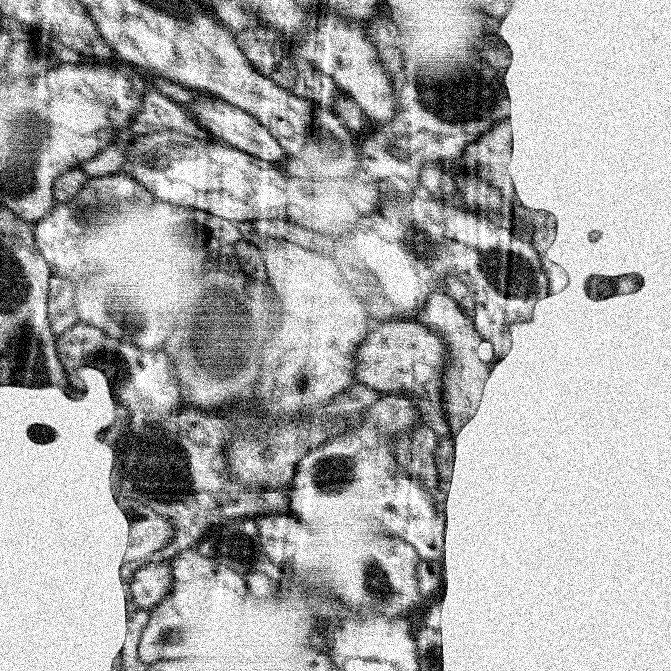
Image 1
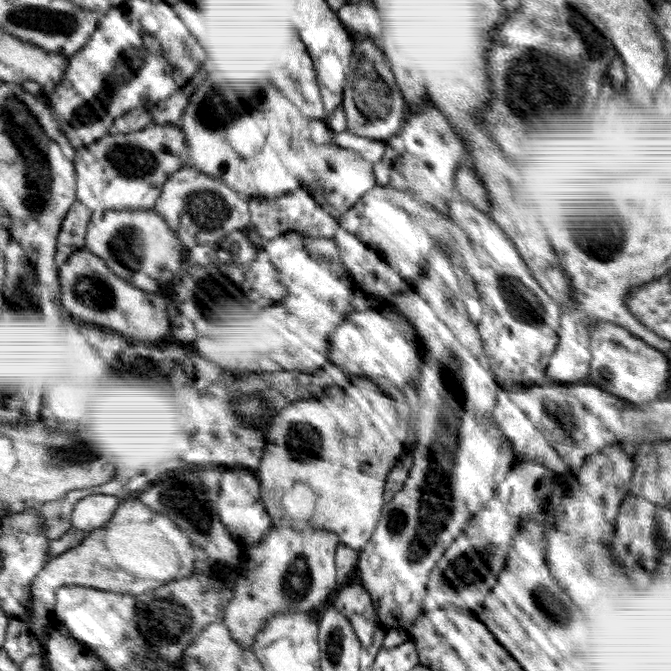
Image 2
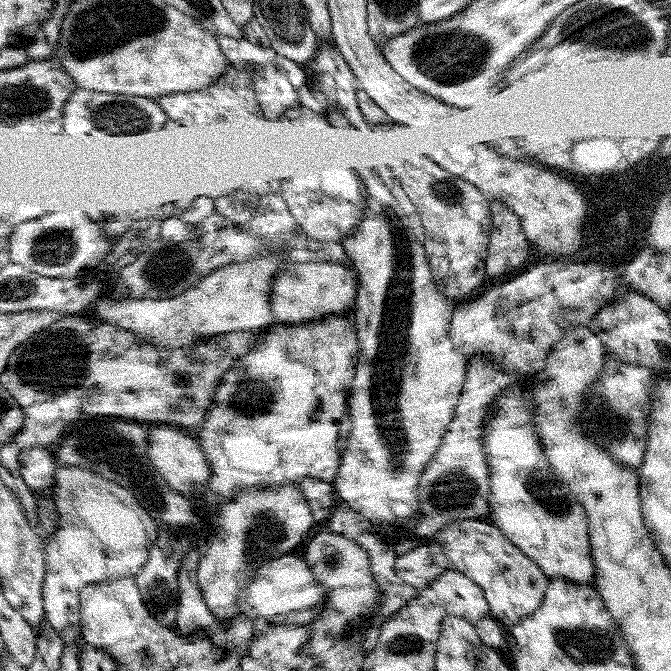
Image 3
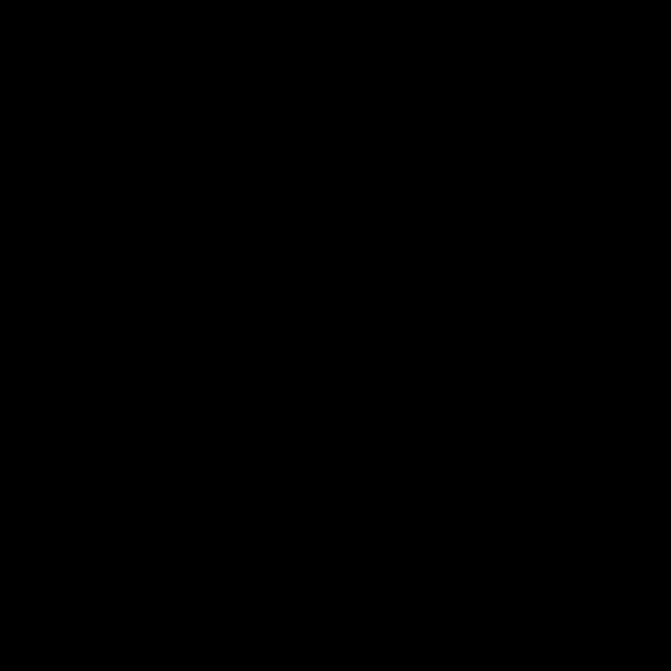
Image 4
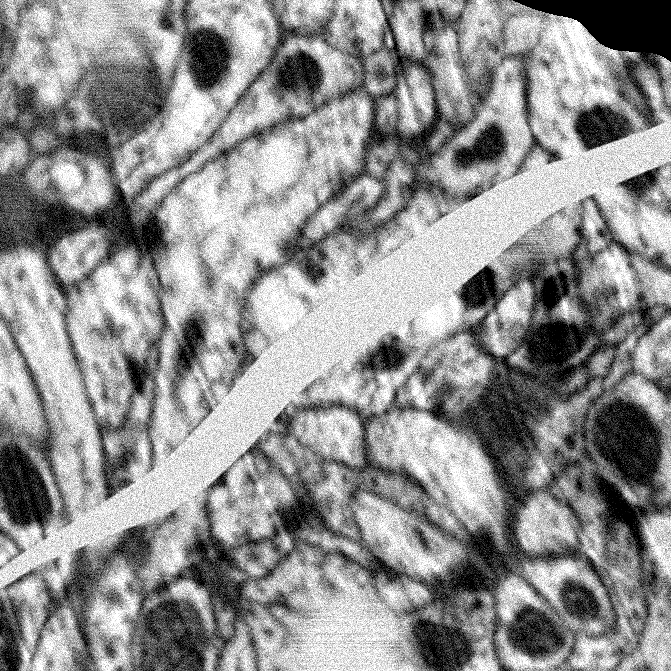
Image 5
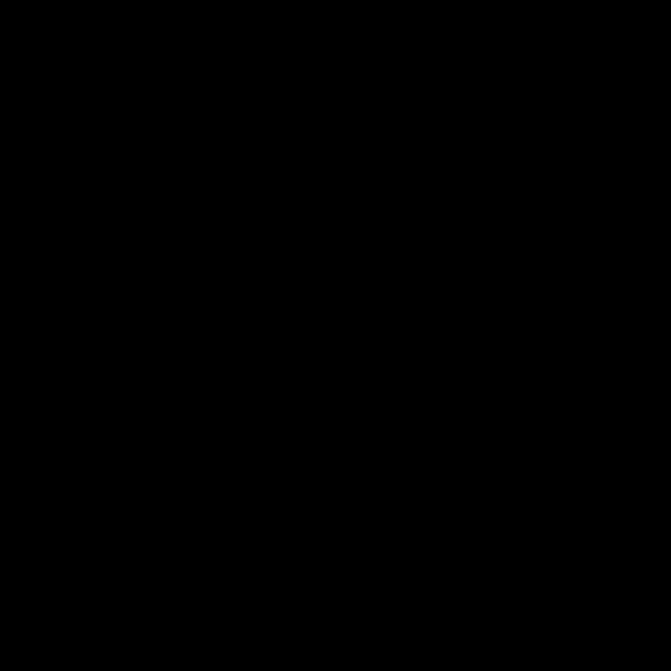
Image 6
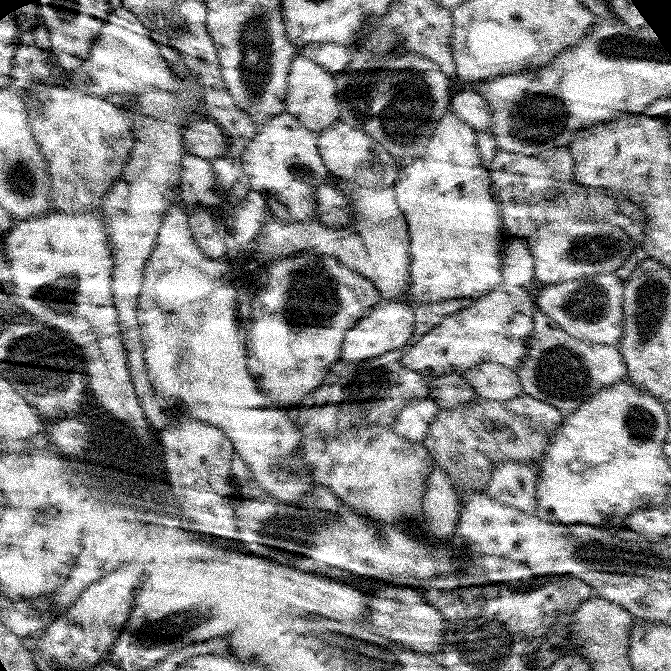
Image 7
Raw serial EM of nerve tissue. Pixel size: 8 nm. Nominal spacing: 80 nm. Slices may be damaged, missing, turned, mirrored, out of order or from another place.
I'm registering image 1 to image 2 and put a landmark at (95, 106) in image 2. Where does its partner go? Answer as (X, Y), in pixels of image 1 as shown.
(15, 176)

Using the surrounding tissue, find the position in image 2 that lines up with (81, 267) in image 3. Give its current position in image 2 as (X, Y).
(146, 276)

